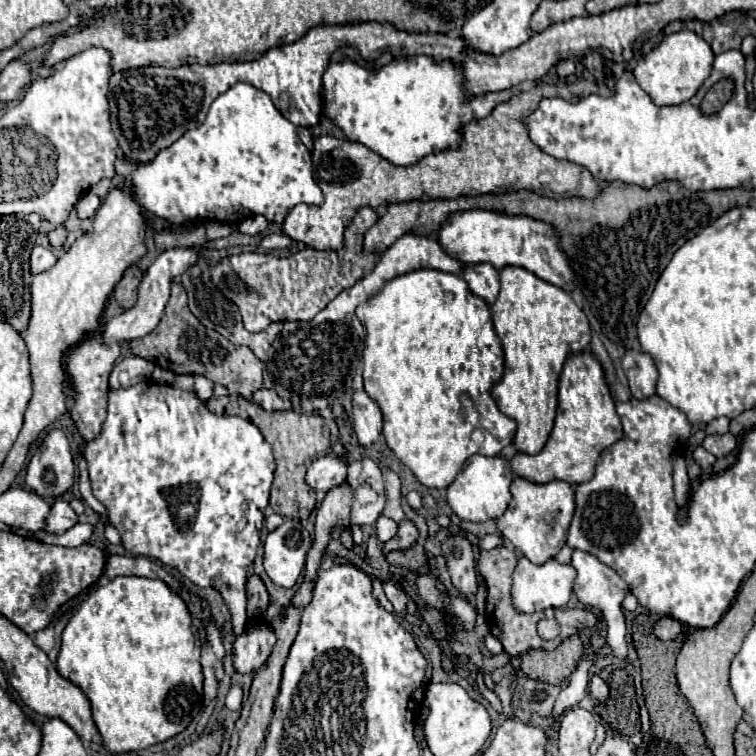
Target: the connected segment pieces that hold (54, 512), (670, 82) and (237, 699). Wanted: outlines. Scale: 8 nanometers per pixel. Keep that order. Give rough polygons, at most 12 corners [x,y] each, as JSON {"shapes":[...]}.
{"shapes":[[[64,500],[50,508],[46,530],[62,534],[78,524]],[[690,30],[664,36],[634,68],[658,106],[690,100],[714,52]],[[231,686],[225,706],[236,711],[242,707],[243,691]]]}

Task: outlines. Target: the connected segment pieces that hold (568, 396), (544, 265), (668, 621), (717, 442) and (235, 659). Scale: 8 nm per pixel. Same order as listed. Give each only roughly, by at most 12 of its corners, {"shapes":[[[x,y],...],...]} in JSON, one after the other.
{"shapes":[[[590,350],[566,360],[554,430],[508,466],[584,484],[622,424]],[[454,212],[438,230],[462,264],[522,266],[574,290],[554,230],[526,216]],[[662,618],[654,628],[660,640],[678,636],[682,624],[674,618]],[[732,434],[706,436],[702,446],[716,458],[736,448]],[[252,620],[232,644],[240,674],[256,672],[270,656],[276,636]]]}

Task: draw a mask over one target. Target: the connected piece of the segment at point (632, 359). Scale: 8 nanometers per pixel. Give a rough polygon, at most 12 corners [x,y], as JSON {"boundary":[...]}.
{"boundary":[[628,350],[622,370],[634,398],[656,392],[656,366],[640,350]]}

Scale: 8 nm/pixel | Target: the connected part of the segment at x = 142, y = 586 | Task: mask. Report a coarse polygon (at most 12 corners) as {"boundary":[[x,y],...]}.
{"boundary":[[162,580],[94,588],[56,668],[114,754],[204,708],[200,638]]}

